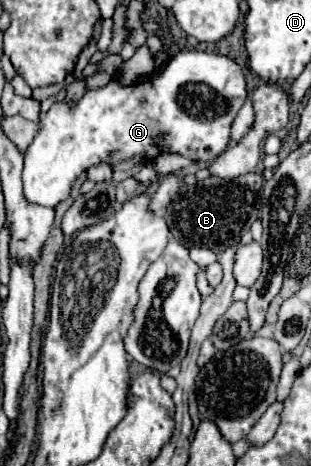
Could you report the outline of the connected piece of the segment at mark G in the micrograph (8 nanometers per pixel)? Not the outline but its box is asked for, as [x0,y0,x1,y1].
[24,49,246,207]

